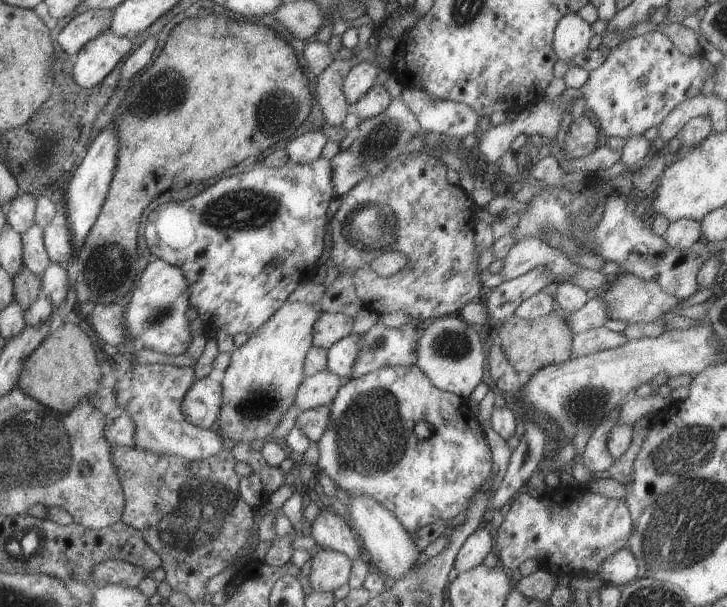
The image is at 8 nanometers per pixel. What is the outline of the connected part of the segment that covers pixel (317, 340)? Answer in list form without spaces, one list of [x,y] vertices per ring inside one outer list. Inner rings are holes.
[[[319,311],[311,332],[312,346],[327,350],[331,344],[341,340],[351,332],[354,317],[341,313],[328,313]]]

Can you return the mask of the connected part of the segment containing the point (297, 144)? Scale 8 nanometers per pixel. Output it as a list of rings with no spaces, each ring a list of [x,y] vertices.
[[[304,132],[297,138],[290,138],[285,148],[288,160],[295,164],[309,164],[321,157],[321,150],[327,138],[322,132]]]

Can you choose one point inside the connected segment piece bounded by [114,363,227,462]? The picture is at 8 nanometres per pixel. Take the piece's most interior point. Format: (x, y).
(153, 398)

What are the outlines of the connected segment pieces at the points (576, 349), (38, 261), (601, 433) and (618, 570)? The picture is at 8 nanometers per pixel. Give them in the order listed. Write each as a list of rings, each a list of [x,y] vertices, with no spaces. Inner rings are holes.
[[[595,327],[573,335],[572,352],[580,357],[618,347],[627,341],[620,332],[609,331],[604,327]]]
[[[33,223],[25,234],[20,234],[23,246],[23,265],[37,278],[43,276],[50,261],[43,244],[42,232],[42,228]]]
[[[615,410],[611,416],[603,418],[603,420],[599,422],[599,426],[596,426],[592,430],[586,442],[581,458],[583,459],[583,466],[590,472],[607,470],[607,468],[613,464],[614,458],[609,456],[605,444],[607,433],[611,430],[611,427],[615,425],[616,412],[617,410]]]
[[[626,548],[613,552],[611,556],[607,556],[603,560],[599,575],[605,584],[615,585],[616,587],[622,587],[624,584],[636,580],[637,563],[633,554]]]

